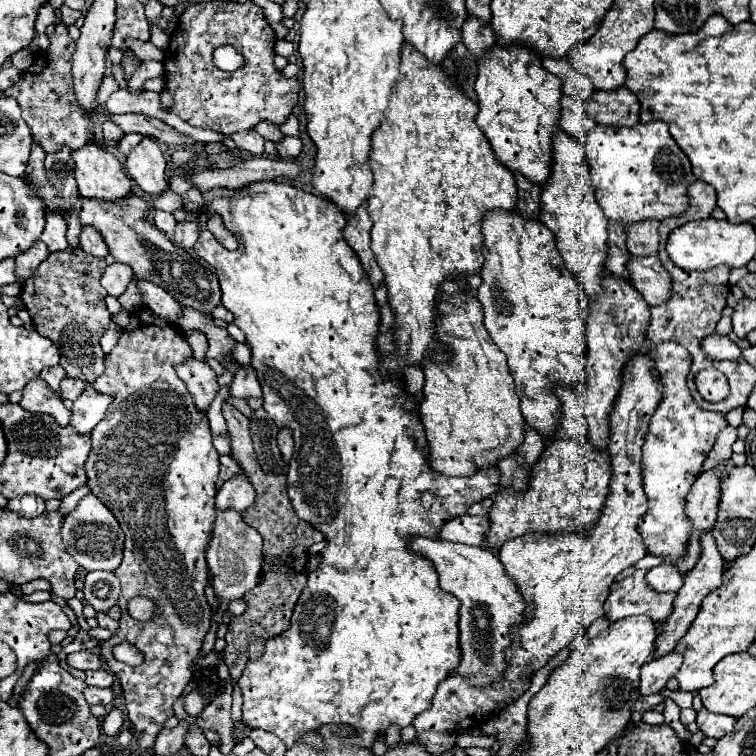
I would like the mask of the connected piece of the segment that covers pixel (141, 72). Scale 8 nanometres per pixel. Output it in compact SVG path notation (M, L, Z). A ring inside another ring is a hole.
M142 62L136 72L132 74L130 82L128 82L128 88L132 90L142 90L142 84L144 80L148 78L156 78L156 76L162 76L164 74L164 66L162 62Z

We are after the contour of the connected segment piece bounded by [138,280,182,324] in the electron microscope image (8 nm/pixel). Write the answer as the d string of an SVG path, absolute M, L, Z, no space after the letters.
M140 280L138 286L142 292L144 306L150 308L158 318L164 318L168 324L176 324L176 318L180 318L180 312L182 312L182 304L152 282Z

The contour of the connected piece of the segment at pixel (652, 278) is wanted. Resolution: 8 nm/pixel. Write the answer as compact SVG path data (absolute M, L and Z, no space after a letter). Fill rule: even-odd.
M658 256L632 258L626 264L630 272L632 286L642 294L648 306L658 306L668 300L668 290L672 288L670 274L662 268Z

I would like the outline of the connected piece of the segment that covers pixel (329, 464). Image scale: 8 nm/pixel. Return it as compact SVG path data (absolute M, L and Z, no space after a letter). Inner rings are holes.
M256 182L246 186L238 196L230 198L216 198L208 206L202 208L202 214L198 216L198 226L202 228L202 236L196 242L194 250L200 258L204 258L208 264L216 268L216 276L220 280L222 288L222 306L234 314L234 324L246 334L248 346L252 350L252 368L258 374L258 382L262 386L264 396L264 410L270 414L270 418L276 422L278 428L290 428L292 438L296 444L294 456L288 464L288 498L298 514L300 520L306 520L310 526L316 526L324 538L326 548L320 552L320 564L316 572L308 574L308 584L302 590L298 604L294 608L292 624L290 628L266 642L266 650L260 660L248 662L242 678L238 680L238 686L242 690L242 720L248 722L250 728L262 728L266 732L276 734L288 748L296 742L304 742L314 748L324 748L324 740L316 732L322 724L350 724L356 730L356 736L348 738L348 744L358 746L372 746L380 732L384 732L390 724L408 726L414 722L414 718L428 710L432 706L432 696L438 688L438 684L448 678L448 672L460 662L460 648L458 648L458 610L460 600L452 594L440 590L438 584L438 572L428 562L428 558L412 552L408 548L410 540L414 536L430 536L438 538L438 532L444 522L468 514L468 508L500 490L500 470L498 466L492 466L492 470L478 470L472 476L444 476L430 466L428 458L428 440L424 438L424 426L420 422L418 406L414 410L406 410L404 402L410 398L410 394L404 388L404 382L390 374L380 374L380 354L376 350L376 338L380 330L380 308L376 304L374 292L370 288L370 278L366 270L360 266L360 260L356 258L356 252L346 244L342 230L346 226L346 218L342 212L328 200L318 198L314 194L308 194L304 190L298 190L288 184L278 182ZM208 214L220 214L224 218L224 226L234 232L240 240L240 248L236 252L226 250L212 234L206 230L206 218Z

